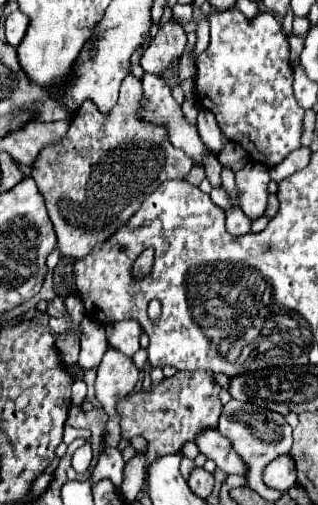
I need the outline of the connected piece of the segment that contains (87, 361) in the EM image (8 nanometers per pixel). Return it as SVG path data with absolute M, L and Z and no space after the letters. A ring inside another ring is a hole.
M82 319L80 323L80 329L82 329L82 349L80 349L80 359L78 359L78 365L82 369L94 369L100 365L106 349L108 349L108 343L106 343L106 335L102 331L102 327L94 325L92 319Z

